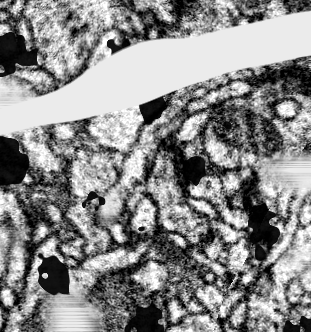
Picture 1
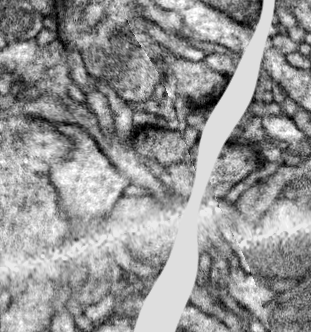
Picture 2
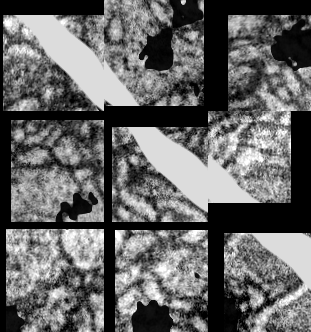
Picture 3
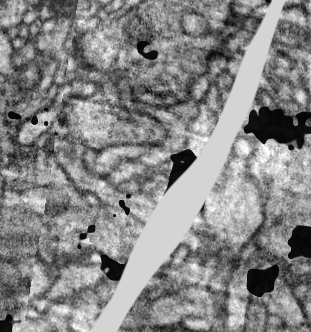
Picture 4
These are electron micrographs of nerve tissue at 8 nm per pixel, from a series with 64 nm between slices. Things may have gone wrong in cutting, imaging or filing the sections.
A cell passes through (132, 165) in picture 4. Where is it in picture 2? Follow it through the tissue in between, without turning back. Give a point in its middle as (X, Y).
(185, 185)

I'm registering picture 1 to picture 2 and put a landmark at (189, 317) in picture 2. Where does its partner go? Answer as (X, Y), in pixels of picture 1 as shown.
(8, 218)

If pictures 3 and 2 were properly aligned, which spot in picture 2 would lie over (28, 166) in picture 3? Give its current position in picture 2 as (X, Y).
(10, 117)

